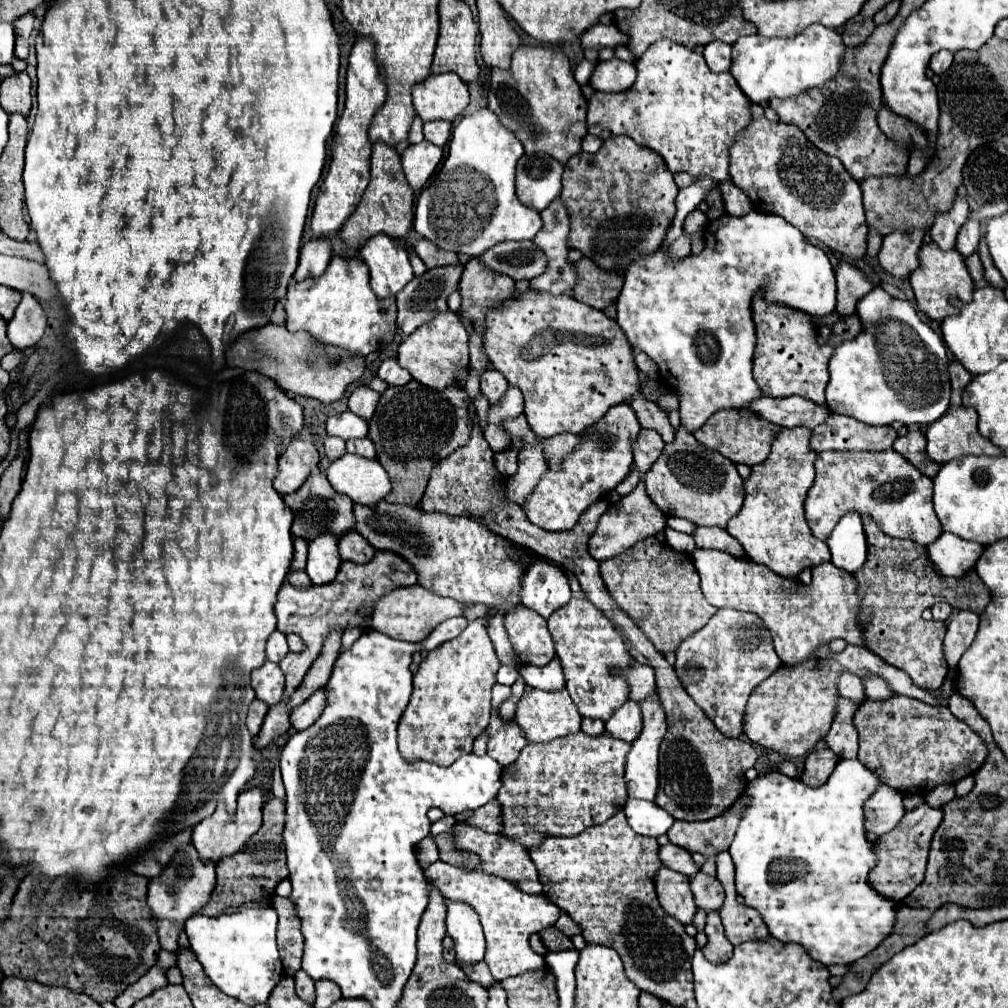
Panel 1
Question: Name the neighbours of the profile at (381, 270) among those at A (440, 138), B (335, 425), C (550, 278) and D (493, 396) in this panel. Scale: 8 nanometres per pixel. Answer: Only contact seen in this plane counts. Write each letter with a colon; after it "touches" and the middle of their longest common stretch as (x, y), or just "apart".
A: apart
B: apart
C: apart
D: apart

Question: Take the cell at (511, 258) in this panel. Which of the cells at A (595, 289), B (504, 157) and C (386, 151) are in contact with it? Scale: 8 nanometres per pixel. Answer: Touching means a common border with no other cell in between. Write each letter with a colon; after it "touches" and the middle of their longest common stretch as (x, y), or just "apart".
A: apart
B: touches (503, 241)
C: apart

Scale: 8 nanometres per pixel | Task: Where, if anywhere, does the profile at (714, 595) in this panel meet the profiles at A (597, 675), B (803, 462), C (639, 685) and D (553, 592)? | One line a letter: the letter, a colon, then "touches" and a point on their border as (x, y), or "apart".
A: apart
B: touches (768, 568)
C: apart
D: apart

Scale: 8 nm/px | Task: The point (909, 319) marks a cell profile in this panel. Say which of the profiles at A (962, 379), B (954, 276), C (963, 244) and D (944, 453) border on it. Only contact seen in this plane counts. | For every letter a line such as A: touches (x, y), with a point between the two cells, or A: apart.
A: touches (949, 382)
B: touches (917, 309)
C: apart
D: touches (939, 417)

